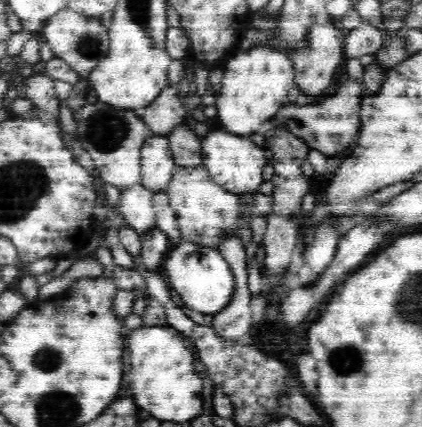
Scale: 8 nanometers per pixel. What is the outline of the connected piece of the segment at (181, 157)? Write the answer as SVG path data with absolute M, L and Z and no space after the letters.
M179 123L171 132L167 139L176 167L202 166L201 131L195 132L186 123Z

